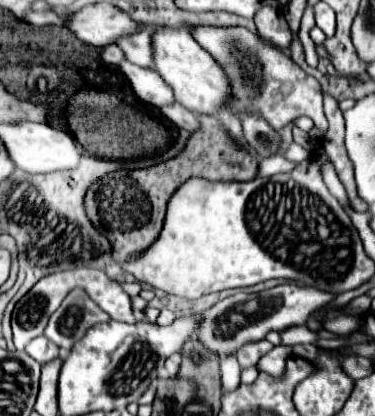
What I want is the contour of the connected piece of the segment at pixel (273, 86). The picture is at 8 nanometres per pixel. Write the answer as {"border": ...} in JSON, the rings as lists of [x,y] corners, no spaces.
{"border":[[[188,26],[192,36],[196,38],[196,42],[208,50],[208,54],[212,54],[212,58],[216,58],[216,62],[220,62],[220,66],[224,66],[224,72],[232,78],[232,86],[236,86],[236,98],[240,98],[240,110],[242,114],[248,114],[248,110],[260,110],[260,116],[274,128],[280,130],[286,124],[290,124],[294,118],[298,116],[308,116],[314,120],[314,126],[322,132],[326,132],[328,122],[322,110],[322,90],[320,84],[314,76],[306,74],[298,64],[294,64],[294,60],[286,54],[282,54],[280,48],[266,44],[260,36],[256,36],[254,32],[250,32],[248,28],[242,26]]]}

